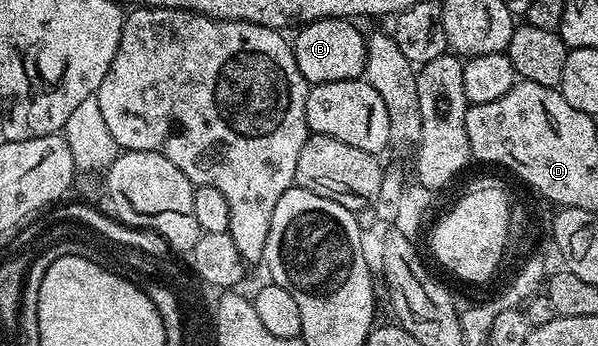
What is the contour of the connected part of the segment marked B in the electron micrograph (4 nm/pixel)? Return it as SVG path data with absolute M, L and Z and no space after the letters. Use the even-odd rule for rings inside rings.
M318 19L302 24L294 32L293 50L297 69L301 69L301 77L305 77L308 85L349 81L362 76L367 56L367 40L364 32L359 32L355 25L349 19Z

